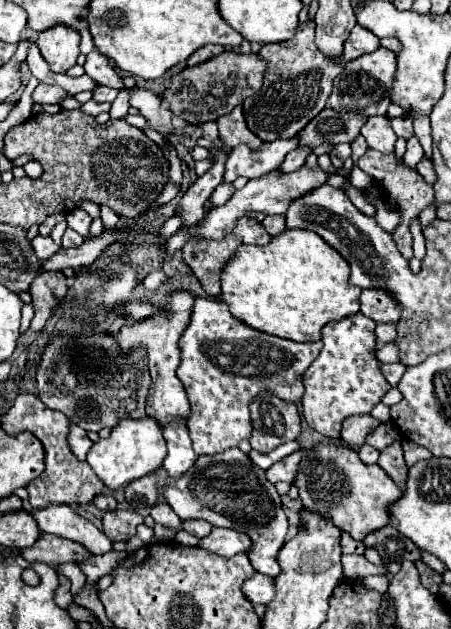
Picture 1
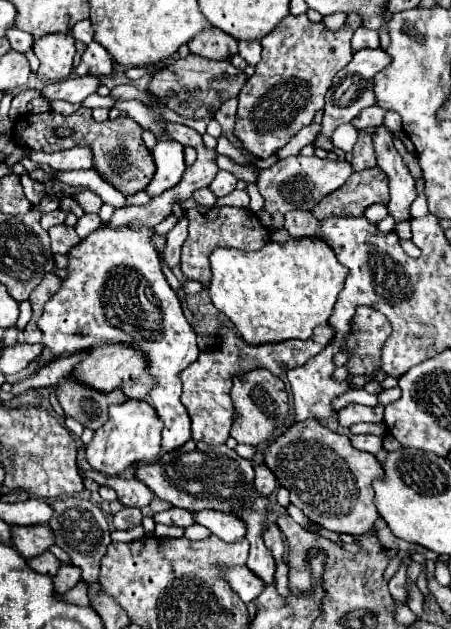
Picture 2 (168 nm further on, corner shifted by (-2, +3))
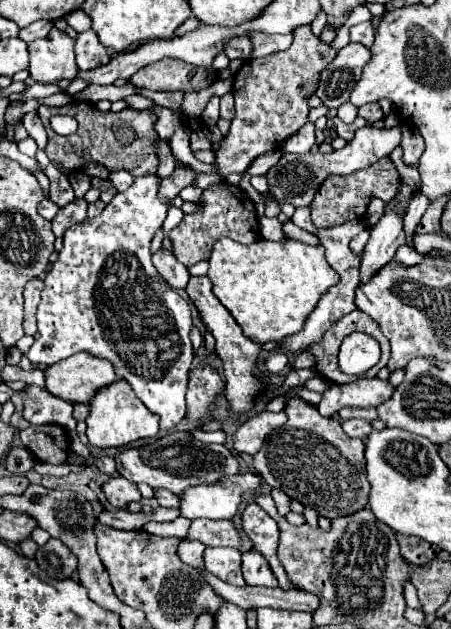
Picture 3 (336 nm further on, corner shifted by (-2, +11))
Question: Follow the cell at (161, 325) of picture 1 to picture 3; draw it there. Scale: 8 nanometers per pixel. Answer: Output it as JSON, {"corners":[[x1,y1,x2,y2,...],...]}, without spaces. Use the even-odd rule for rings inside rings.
{"corners":[[78,353,68,361,58,361,44,371,46,391,68,403,90,403,96,389,118,381,114,367,106,359]]}

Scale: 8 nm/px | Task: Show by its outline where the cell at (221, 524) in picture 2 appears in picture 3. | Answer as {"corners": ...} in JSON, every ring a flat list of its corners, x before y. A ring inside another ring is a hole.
{"corners":[[240,473,236,477,222,477,216,485,198,485,184,491,180,497,180,515,188,519,232,519,244,499,256,493,260,477,254,473]]}

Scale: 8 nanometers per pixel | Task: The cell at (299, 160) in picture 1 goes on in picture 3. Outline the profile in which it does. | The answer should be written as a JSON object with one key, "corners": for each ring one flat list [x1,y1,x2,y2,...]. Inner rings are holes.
{"corners":[[348,43,336,53,332,65,322,71,320,85,316,91,316,95,326,107,338,109,342,103,348,101,350,91,352,87,356,87,362,67,368,63,368,59,370,51,360,43]]}

